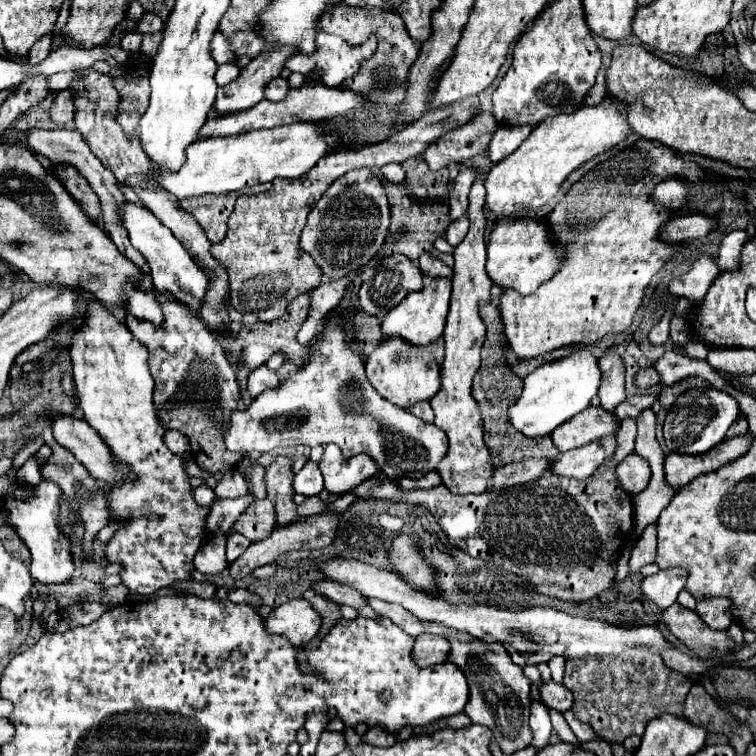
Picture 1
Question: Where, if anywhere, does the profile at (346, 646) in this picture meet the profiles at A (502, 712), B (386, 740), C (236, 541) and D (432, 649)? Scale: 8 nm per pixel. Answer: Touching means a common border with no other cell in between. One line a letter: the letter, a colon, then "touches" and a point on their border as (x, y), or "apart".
A: touches (464, 678)
B: touches (382, 730)
C: apart
D: touches (417, 664)

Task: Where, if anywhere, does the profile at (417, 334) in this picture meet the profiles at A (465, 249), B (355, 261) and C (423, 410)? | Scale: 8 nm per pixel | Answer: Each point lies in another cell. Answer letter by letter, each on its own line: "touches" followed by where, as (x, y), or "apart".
A: touches (447, 309)
B: apart
C: apart

